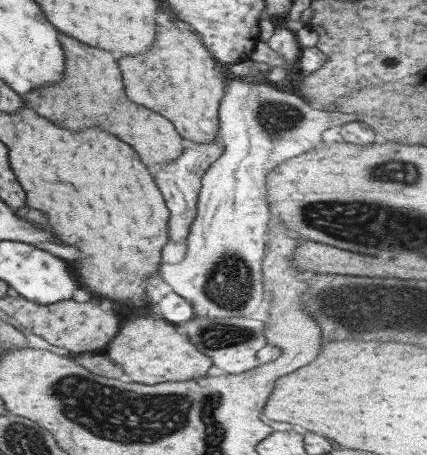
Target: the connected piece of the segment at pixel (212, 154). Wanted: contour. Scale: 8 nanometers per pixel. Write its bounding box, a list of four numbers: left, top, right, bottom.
[153,140,223,243]

